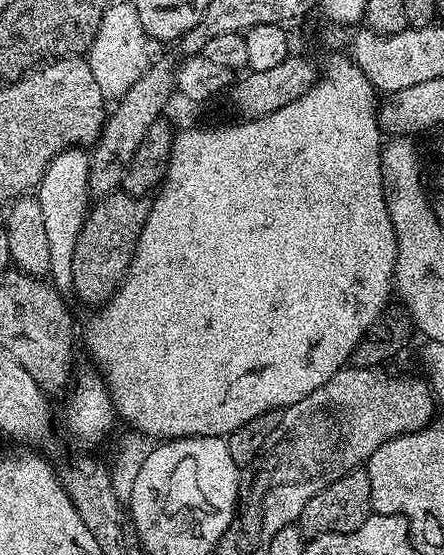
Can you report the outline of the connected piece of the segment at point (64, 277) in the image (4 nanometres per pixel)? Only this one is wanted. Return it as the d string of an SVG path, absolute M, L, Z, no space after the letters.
M83 147L68 148L66 151L57 154L50 161L48 169L42 174L40 179L38 199L42 206L48 245L52 248L50 250L51 283L60 290L71 289L72 261L68 258L74 254L74 246L78 242L78 234L82 230L84 217L88 215L90 207L86 152Z

